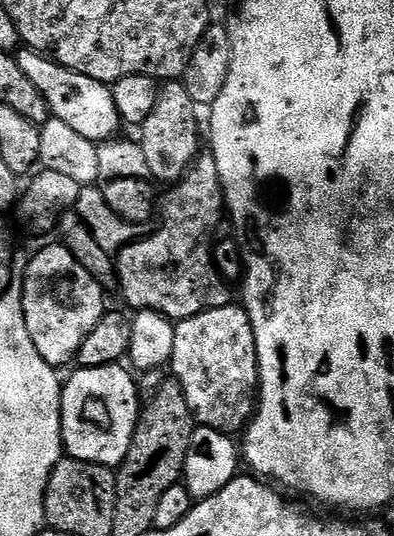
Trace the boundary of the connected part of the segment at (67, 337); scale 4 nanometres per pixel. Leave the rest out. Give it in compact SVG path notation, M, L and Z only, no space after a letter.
M64 245L45 247L30 261L21 300L31 341L35 341L35 349L39 349L39 357L43 357L47 365L62 369L76 360L79 345L83 345L87 333L105 316L105 298L106 292L95 277Z

